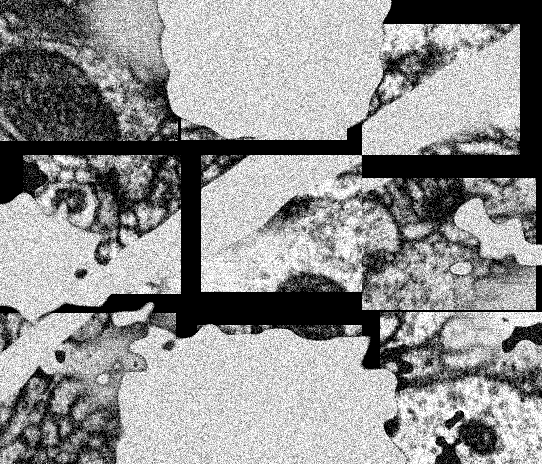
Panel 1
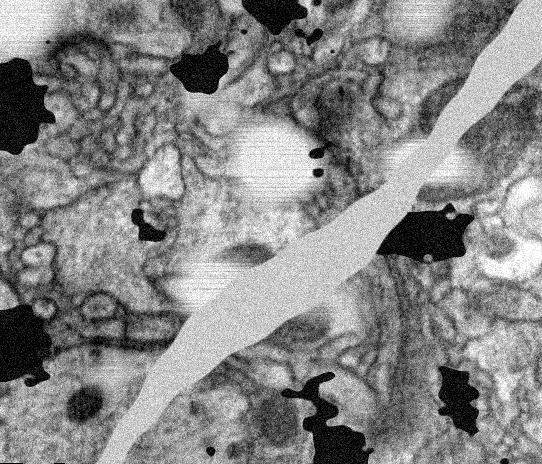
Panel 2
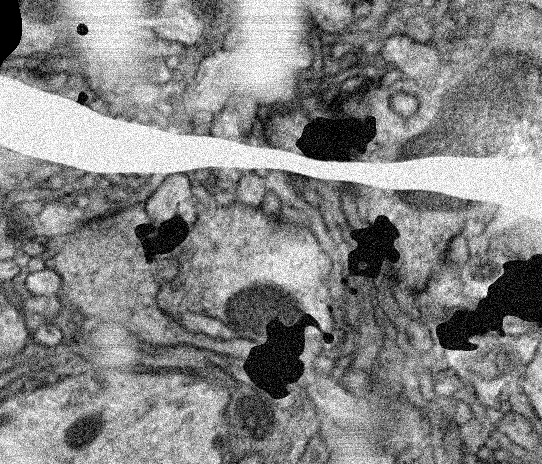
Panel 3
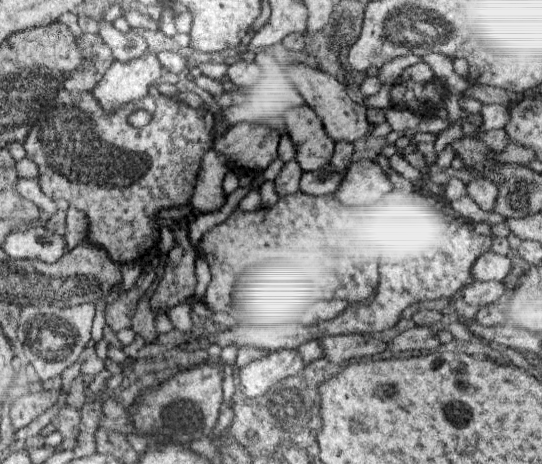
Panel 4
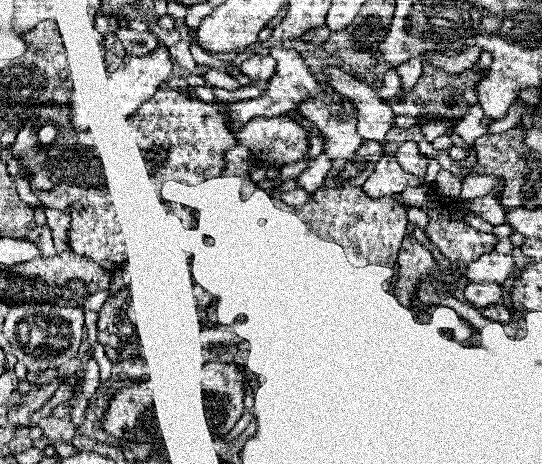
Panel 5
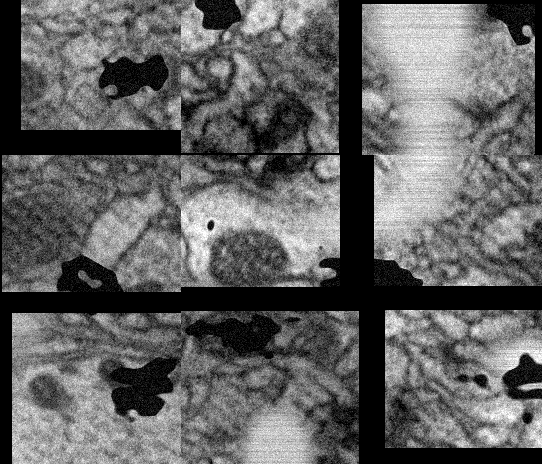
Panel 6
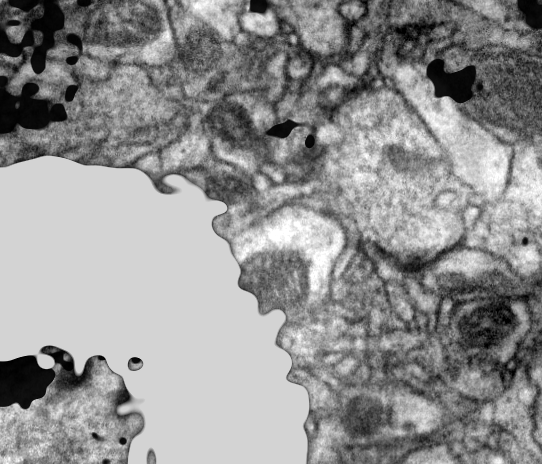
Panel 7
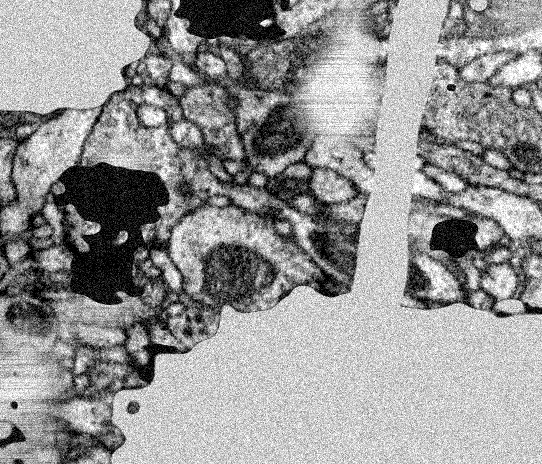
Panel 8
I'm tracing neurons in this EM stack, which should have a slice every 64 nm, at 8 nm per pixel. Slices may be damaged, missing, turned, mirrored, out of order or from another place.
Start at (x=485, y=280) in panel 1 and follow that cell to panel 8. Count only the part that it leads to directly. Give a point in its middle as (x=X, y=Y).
(x=499, y=281)

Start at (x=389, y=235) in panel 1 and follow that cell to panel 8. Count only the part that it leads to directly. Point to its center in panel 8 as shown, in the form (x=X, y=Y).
(x=331, y=188)

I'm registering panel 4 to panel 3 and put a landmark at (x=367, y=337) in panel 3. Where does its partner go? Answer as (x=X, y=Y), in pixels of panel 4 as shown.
(x=169, y=310)

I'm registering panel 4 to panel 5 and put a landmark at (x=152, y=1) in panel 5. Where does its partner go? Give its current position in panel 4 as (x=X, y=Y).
(x=143, y=3)

